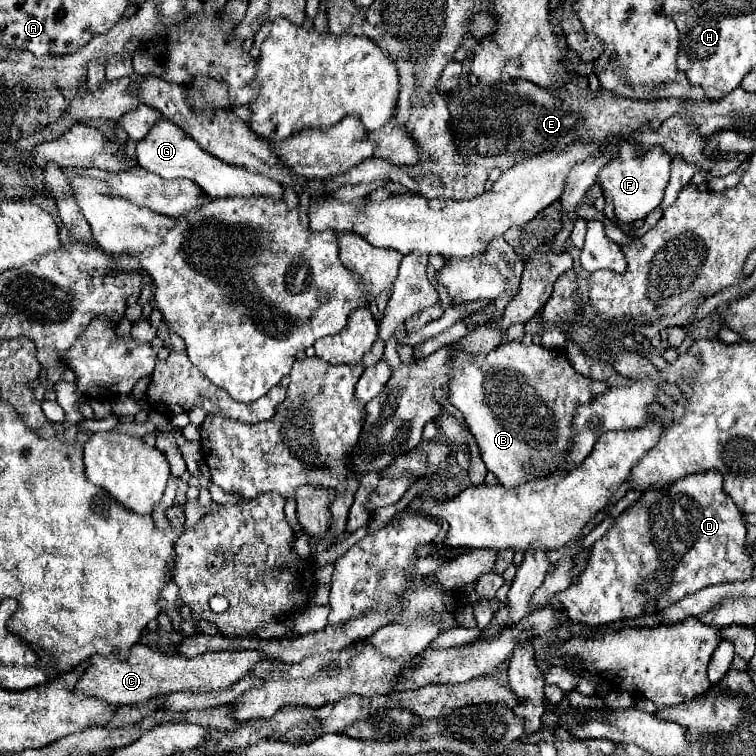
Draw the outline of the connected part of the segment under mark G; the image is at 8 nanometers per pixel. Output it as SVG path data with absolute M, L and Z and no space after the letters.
M164 115L148 131L148 135L142 141L138 141L136 157L138 157L140 167L160 175L162 179L186 177L186 179L194 181L196 185L202 187L202 191L210 199L224 199L224 197L272 197L272 199L280 199L284 193L284 187L280 183L276 183L264 175L256 175L256 173L250 173L242 167L228 165L228 163L216 159L214 155L204 151L184 129L180 129L172 119L168 119Z

